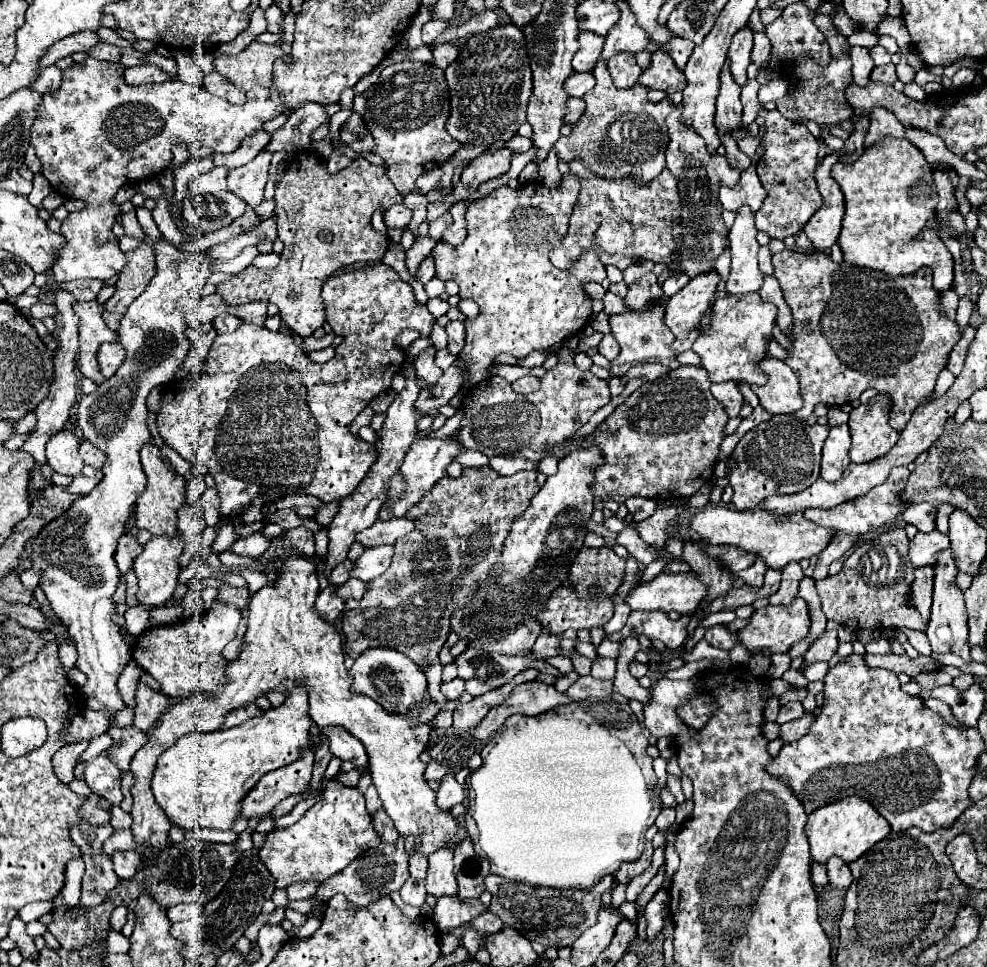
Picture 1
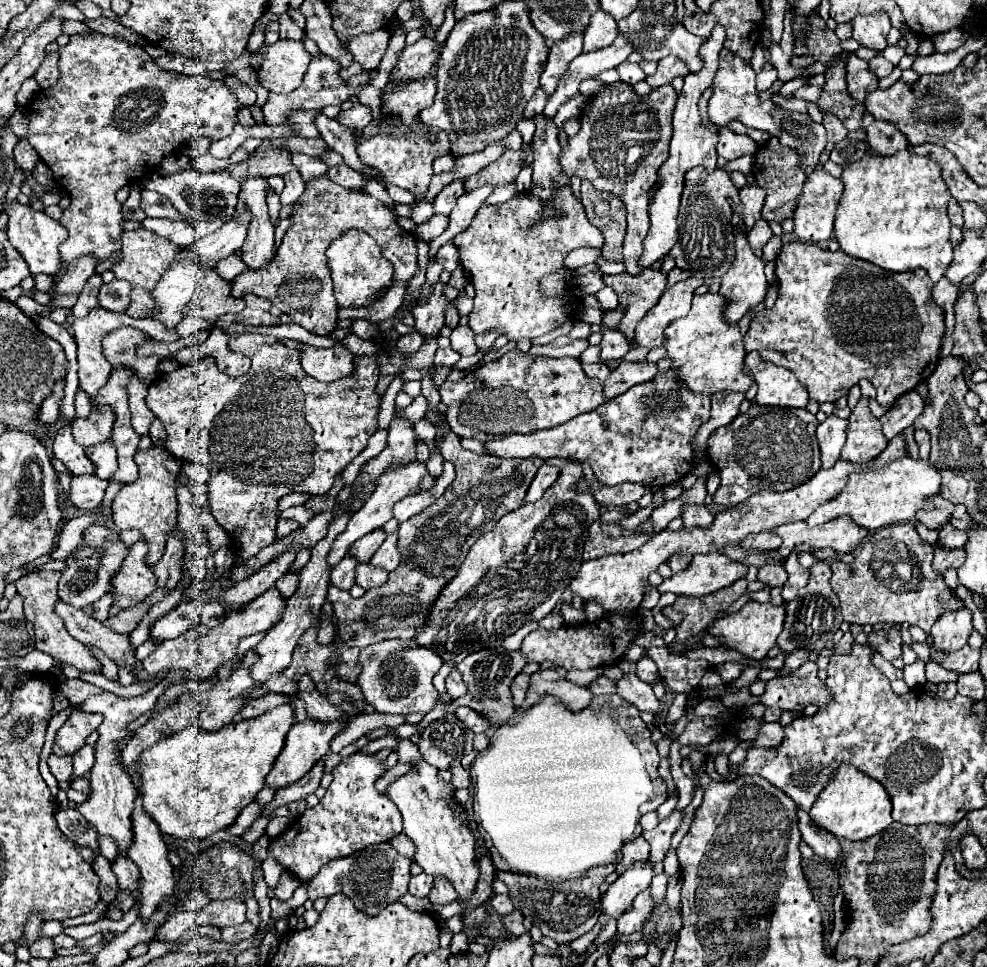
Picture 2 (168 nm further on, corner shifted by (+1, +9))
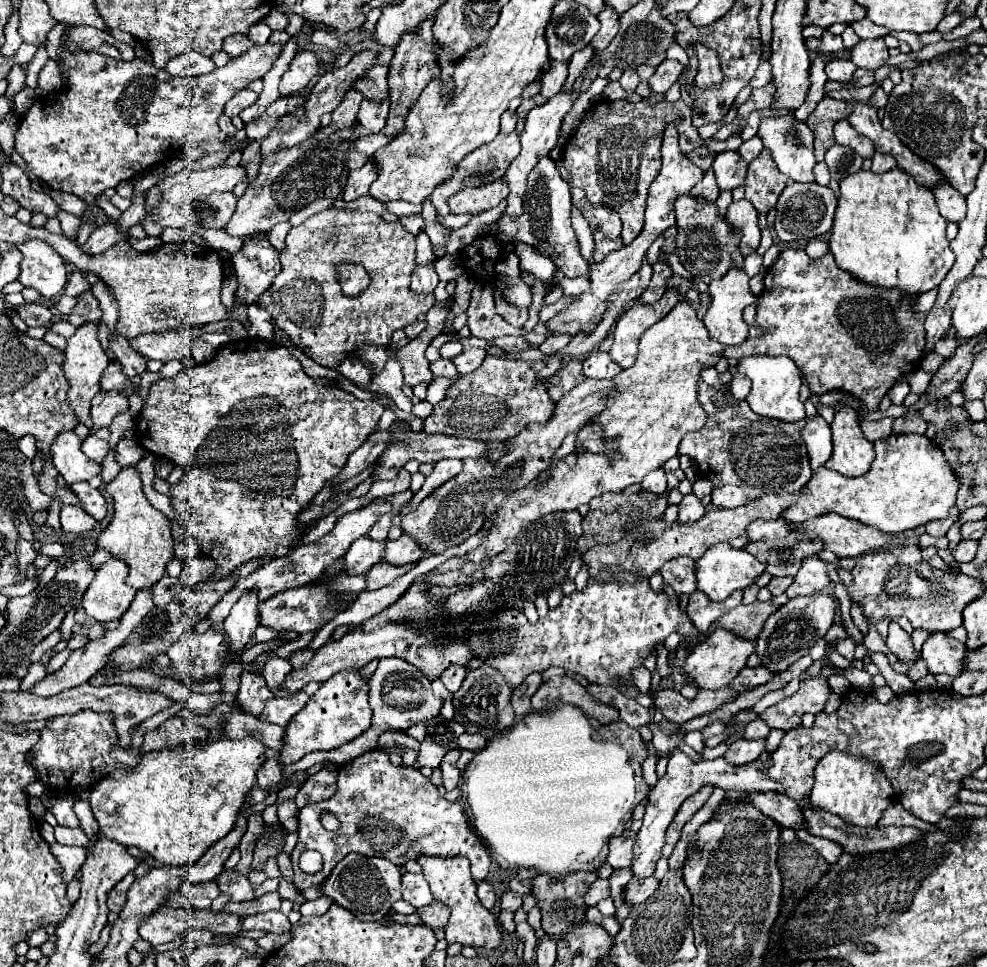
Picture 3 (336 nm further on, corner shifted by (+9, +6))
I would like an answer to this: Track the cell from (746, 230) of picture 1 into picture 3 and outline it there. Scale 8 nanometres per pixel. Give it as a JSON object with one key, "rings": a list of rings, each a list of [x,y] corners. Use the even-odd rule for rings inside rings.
{"rings":[[[732,267],[728,275],[724,275],[720,281],[710,283],[710,295],[712,295],[712,305],[704,315],[704,325],[710,333],[710,337],[722,345],[740,345],[748,339],[748,325],[742,321],[742,311],[756,303],[756,297],[750,293],[748,287],[750,277],[740,271],[738,267]]]}

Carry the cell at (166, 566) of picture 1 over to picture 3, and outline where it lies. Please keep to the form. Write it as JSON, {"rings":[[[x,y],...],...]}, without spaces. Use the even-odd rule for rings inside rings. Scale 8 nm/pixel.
{"rings":[[[108,559],[94,575],[82,597],[82,609],[100,623],[118,621],[130,607],[136,591],[124,583],[128,567],[120,559]]]}

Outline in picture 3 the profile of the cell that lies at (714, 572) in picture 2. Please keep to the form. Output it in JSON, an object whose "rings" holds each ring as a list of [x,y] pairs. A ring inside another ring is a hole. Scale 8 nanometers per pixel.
{"rings":[[[728,541],[712,545],[698,561],[696,577],[698,577],[698,589],[704,591],[712,601],[724,601],[738,589],[746,589],[748,585],[756,583],[756,579],[764,573],[766,565],[762,565],[754,555],[750,555],[746,549],[734,549]]]}

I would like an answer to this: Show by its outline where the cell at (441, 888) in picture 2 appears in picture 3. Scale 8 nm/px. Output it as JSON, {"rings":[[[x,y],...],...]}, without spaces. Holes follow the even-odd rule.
{"rings":[[[434,901],[432,907],[424,907],[424,911],[418,911],[420,915],[420,925],[436,931],[436,929],[444,929],[450,917],[448,907],[444,907],[444,903]]]}

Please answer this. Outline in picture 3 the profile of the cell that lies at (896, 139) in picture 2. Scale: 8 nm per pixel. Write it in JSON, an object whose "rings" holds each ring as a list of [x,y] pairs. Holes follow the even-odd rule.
{"rings":[[[874,153],[874,157],[872,157],[872,171],[874,173],[886,173],[886,171],[890,171],[894,167],[896,167],[896,159],[892,155]]]}

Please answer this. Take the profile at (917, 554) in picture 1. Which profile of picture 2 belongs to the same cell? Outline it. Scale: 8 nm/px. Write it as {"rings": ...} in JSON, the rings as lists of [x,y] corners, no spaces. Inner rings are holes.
{"rings":[[[942,524],[942,528],[938,528],[938,540],[934,546],[938,548],[962,548],[966,544],[966,534],[962,530],[956,530],[950,524]]]}

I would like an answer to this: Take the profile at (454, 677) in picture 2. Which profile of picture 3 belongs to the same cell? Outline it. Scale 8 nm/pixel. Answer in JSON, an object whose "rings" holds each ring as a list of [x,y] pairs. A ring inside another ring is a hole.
{"rings":[[[450,665],[450,667],[440,675],[440,681],[446,685],[448,691],[456,693],[456,691],[460,689],[466,673],[468,673],[468,669],[466,669],[464,665]]]}

